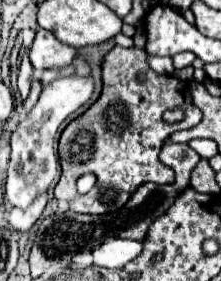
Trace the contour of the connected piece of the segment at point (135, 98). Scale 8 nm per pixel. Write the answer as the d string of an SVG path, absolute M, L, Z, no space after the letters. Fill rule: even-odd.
M115 46L105 54L101 66L103 90L95 104L91 104L79 118L71 120L61 132L59 158L61 158L61 180L55 186L55 198L69 202L73 212L81 214L107 214L125 206L131 194L145 182L171 184L175 172L159 160L161 146L169 134L199 124L201 112L193 104L189 83L177 76L157 74L147 64L147 52L139 48ZM143 72L145 82L139 84L135 74ZM167 110L183 110L185 118L175 124L163 120ZM83 174L95 174L97 184L89 194L77 192L77 178Z

